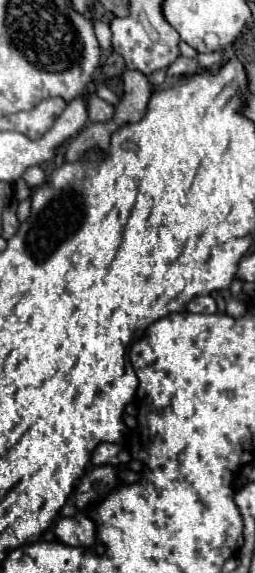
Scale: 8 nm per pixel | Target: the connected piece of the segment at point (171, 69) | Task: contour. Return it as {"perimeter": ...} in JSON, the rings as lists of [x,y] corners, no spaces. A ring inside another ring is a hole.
{"perimeter":[[[178,57],[172,65],[168,65],[166,73],[168,77],[180,77],[180,75],[186,75],[186,73],[196,73],[200,71],[202,67],[198,65],[196,59],[188,59],[188,57]]]}

